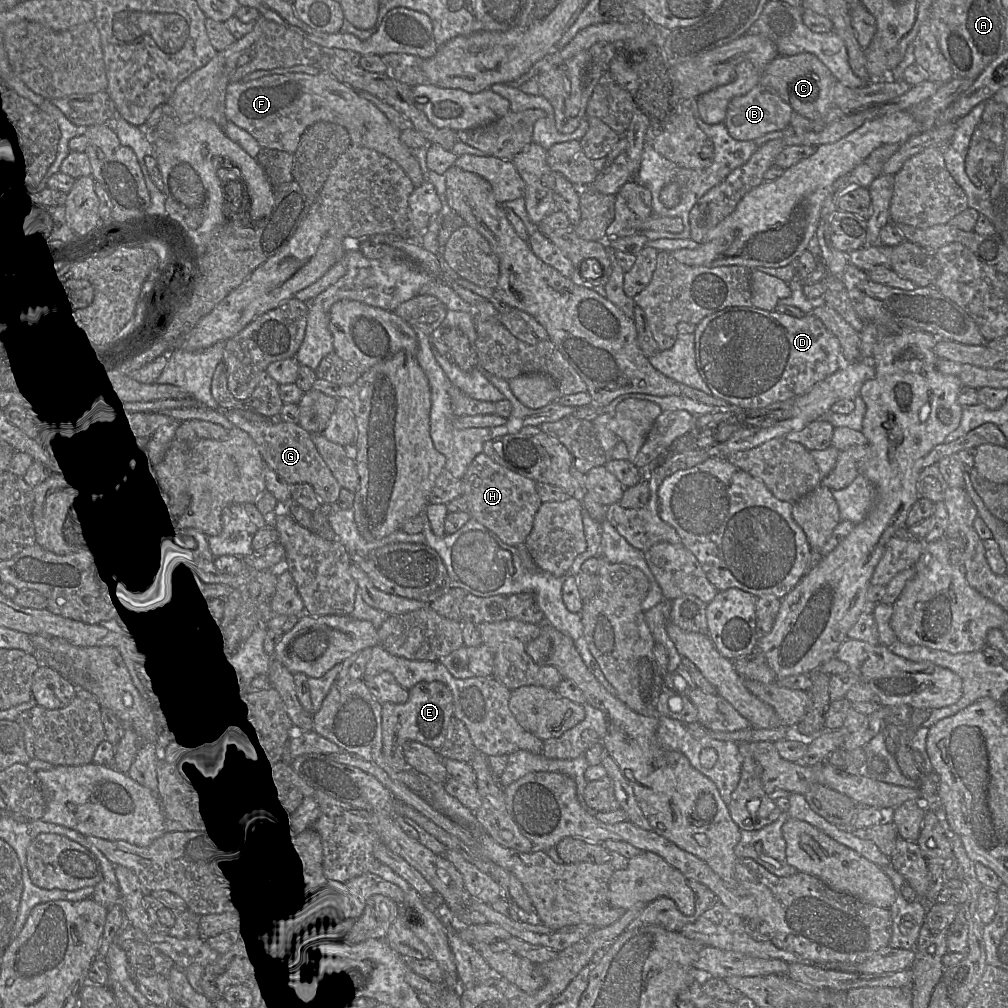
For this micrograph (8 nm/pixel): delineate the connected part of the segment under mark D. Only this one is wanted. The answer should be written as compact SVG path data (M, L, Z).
M731 306L704 317L693 334L695 361L703 381L714 396L742 409L759 409L803 395L844 364L838 338L812 314L796 318L754 306Z

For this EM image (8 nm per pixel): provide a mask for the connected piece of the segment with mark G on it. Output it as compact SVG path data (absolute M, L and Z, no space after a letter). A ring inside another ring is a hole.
M243 410L223 412L234 427L245 431L253 439L265 464L288 484L309 483L321 503L334 504L337 502L341 485L317 450L310 432L303 429L298 423L285 422L279 419L250 421L243 416Z

